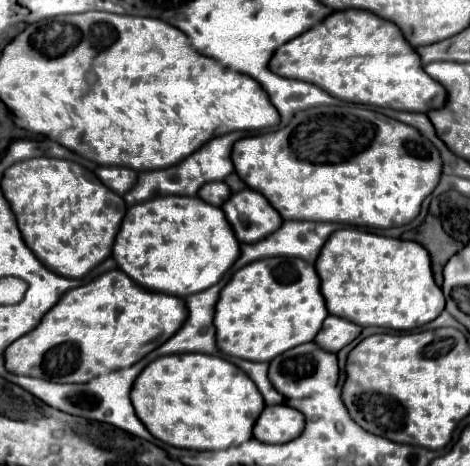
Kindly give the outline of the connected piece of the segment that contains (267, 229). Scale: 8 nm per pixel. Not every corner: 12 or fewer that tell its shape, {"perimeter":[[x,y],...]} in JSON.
{"perimeter":[[251,188],[221,208],[239,242],[263,240],[283,224]]}

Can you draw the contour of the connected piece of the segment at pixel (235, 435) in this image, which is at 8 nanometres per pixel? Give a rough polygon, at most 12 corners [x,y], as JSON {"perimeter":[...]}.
{"perimeter":[[171,354],[131,402],[157,440],[223,450],[251,440],[261,392],[229,360]]}

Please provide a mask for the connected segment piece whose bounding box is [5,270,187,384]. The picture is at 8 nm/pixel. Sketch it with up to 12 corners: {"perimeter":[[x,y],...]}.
{"perimeter":[[121,270],[73,288],[5,350],[9,372],[89,382],[187,320]]}

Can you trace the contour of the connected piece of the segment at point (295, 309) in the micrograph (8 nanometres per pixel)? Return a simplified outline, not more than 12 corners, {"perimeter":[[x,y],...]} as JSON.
{"perimeter":[[263,258],[215,308],[217,348],[271,362],[329,316],[315,266]]}

